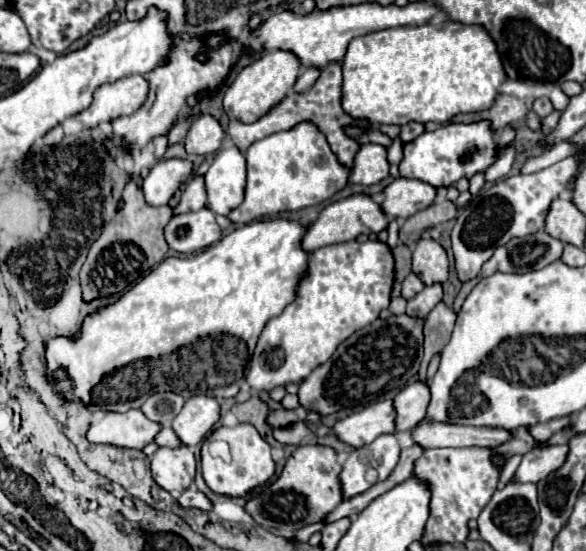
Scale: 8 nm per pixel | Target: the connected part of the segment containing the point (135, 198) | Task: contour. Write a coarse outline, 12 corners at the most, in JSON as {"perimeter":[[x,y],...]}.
{"perimeter":[[134,172],[124,206],[80,270],[84,302],[130,290],[166,258],[174,212],[146,204]]}

